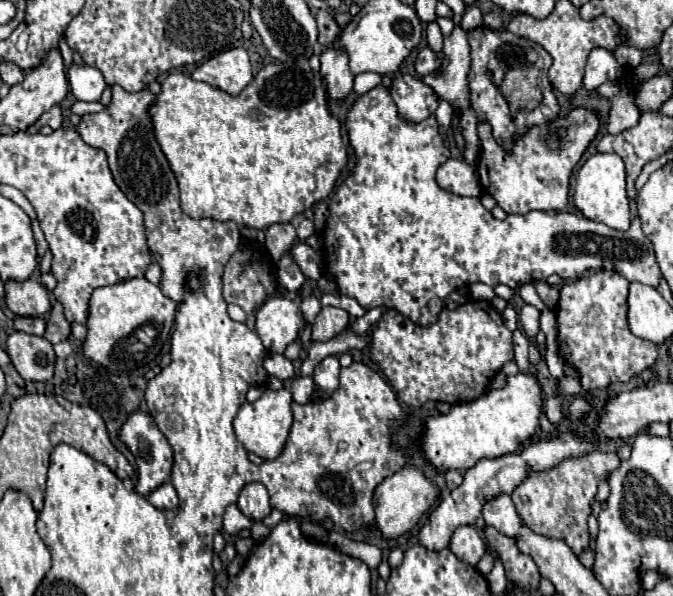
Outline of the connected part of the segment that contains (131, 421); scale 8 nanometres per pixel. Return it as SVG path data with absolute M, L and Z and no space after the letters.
M136 410L126 418L126 422L120 428L120 440L126 444L126 448L136 456L136 466L138 466L138 484L136 492L142 496L148 496L152 490L156 490L160 484L164 484L170 478L172 472L172 448L166 440L164 434L160 434L154 418L150 412Z

